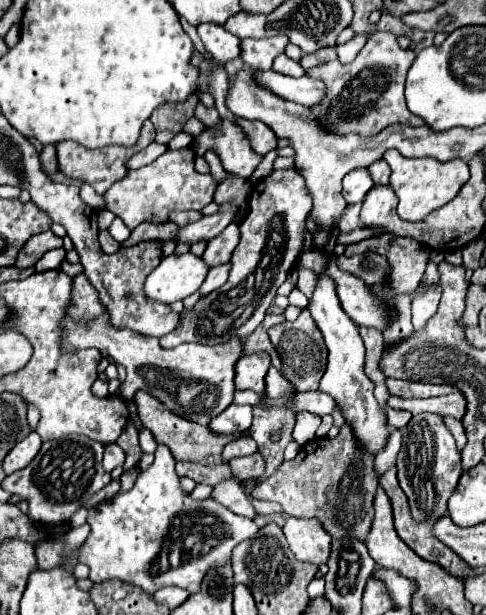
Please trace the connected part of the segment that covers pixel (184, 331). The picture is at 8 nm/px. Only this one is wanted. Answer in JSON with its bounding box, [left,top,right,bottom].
[159,169,311,347]

